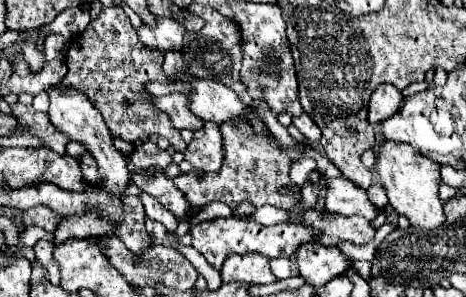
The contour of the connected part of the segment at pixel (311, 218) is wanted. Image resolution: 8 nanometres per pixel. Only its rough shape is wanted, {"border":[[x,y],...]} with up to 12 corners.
{"border":[[314,208],[302,212],[302,224],[318,230],[314,242],[338,240],[368,244],[376,234],[362,216],[332,214]]}

